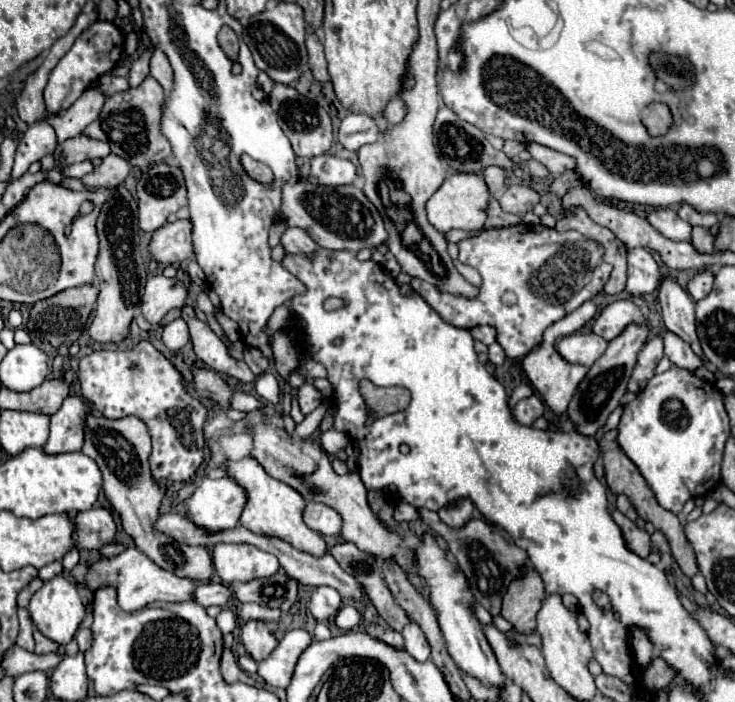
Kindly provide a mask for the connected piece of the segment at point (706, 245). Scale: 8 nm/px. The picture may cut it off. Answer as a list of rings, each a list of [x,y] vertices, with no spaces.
[[[694,227],[692,229],[692,245],[700,249],[702,253],[714,251],[714,235],[706,227]]]

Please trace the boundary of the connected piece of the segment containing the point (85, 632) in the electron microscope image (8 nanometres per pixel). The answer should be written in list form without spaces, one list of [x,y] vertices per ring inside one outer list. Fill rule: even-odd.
[[[78,629],[76,641],[78,641],[78,645],[80,645],[80,651],[86,653],[86,651],[92,647],[92,631],[90,631],[90,629]]]

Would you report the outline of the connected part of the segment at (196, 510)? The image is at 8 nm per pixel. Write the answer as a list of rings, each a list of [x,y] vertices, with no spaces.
[[[232,477],[202,479],[200,487],[186,501],[186,515],[208,531],[236,527],[246,507],[246,491]]]

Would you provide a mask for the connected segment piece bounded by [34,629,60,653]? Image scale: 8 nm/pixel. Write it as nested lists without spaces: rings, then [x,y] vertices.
[[[34,629],[34,639],[36,639],[36,653],[50,653],[56,651],[60,645],[48,637],[44,637],[38,629]]]

